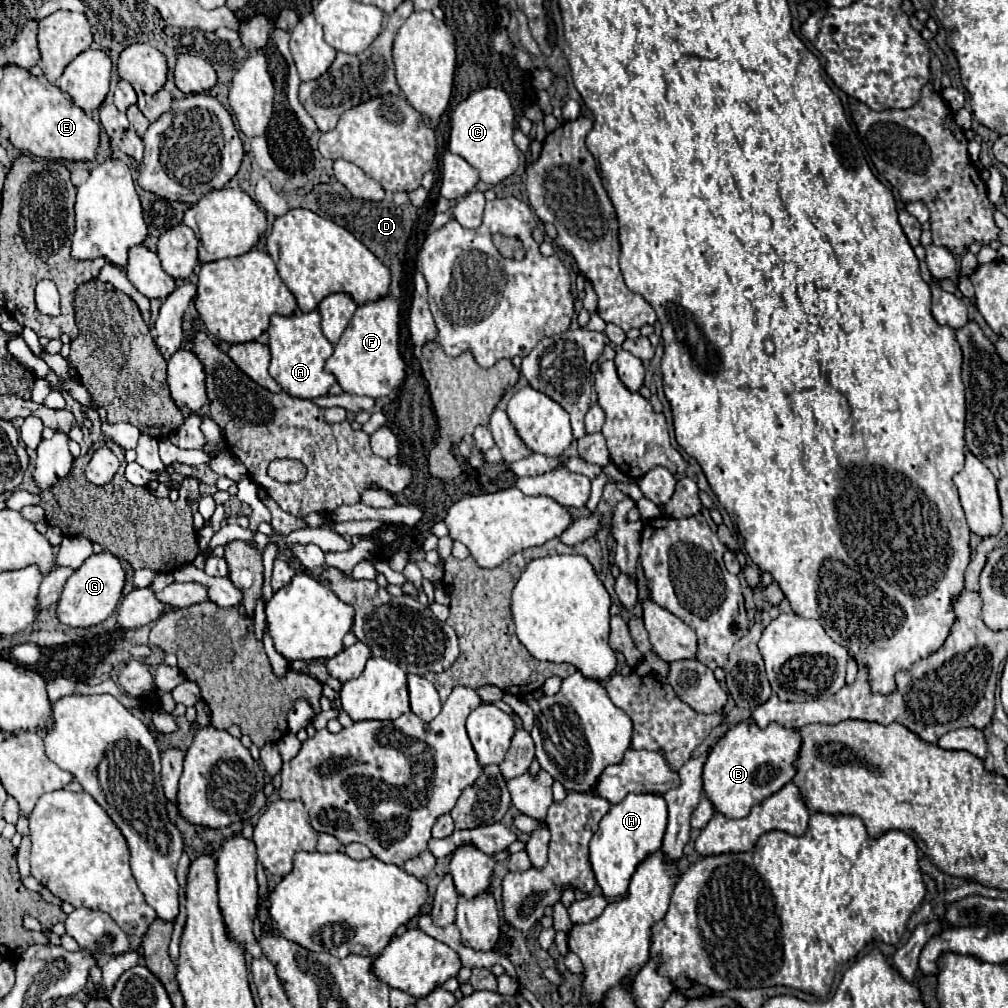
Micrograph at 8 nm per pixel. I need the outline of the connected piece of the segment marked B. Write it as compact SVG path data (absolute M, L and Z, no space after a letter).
M745 720L727 730L713 746L701 774L703 794L719 814L727 818L745 818L755 804L761 804L791 782L799 746L801 736L797 730L787 730L775 722L759 730L751 720Z

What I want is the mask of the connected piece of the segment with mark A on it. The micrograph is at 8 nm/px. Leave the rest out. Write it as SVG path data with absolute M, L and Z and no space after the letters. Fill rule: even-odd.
M311 310L307 314L291 314L281 316L273 314L269 324L269 348L271 348L271 366L269 374L281 384L281 388L297 398L313 400L329 392L335 376L325 372L325 360L333 354L333 344L321 332L321 314L319 310Z

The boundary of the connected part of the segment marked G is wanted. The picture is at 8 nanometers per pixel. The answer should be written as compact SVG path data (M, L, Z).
M99 552L99 554L91 554L83 566L79 570L73 572L73 576L67 580L59 606L57 606L57 618L65 624L65 626L95 626L103 620L107 620L115 608L117 602L121 598L125 586L125 570L121 564L121 558L117 558L111 552Z

